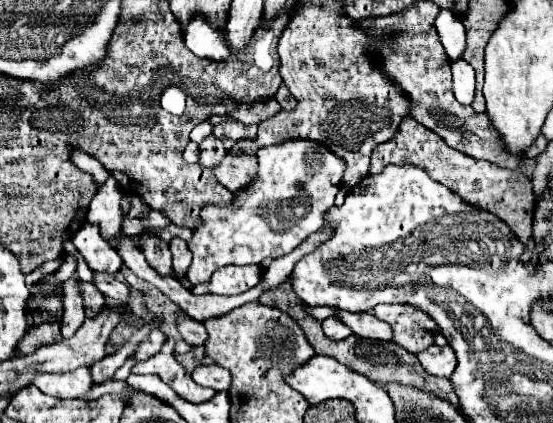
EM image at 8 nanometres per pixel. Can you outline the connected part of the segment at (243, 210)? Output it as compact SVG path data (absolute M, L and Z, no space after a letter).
M289 139L283 143L275 143L269 147L261 147L257 153L259 159L259 177L243 189L243 193L235 195L235 201L227 207L205 207L201 217L203 225L195 229L193 239L189 241L189 249L193 253L193 263L187 271L187 277L193 285L209 281L211 273L225 265L253 265L265 259L277 259L281 255L291 253L307 235L315 233L323 225L323 213L333 205L333 199L339 191L339 183L343 181L343 173L347 169L345 161L329 151L327 145L319 141L303 141Z

